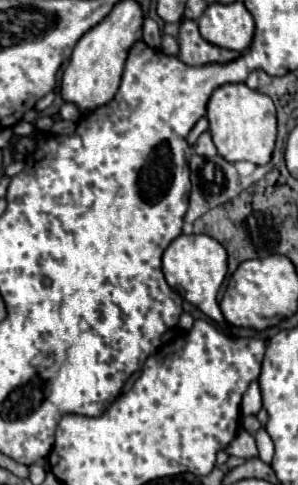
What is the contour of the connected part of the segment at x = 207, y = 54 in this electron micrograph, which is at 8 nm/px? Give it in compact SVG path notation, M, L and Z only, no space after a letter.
M183 19L179 31L179 59L185 65L209 65L209 63L231 63L241 57L237 51L229 51L217 45L207 43L197 29L197 23L191 19Z

